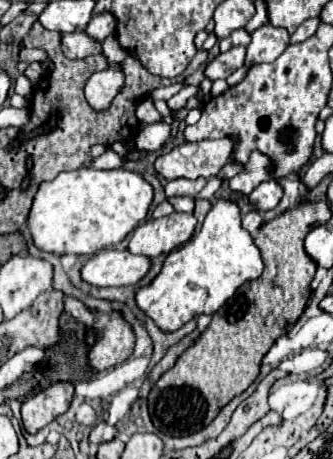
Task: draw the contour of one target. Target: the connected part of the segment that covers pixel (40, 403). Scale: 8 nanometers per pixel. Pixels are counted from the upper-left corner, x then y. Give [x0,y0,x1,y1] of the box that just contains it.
[21,382,75,432]

